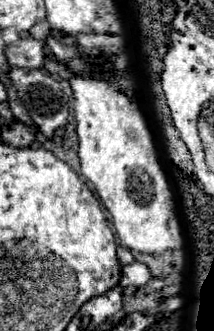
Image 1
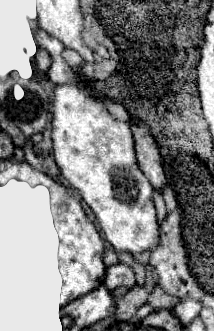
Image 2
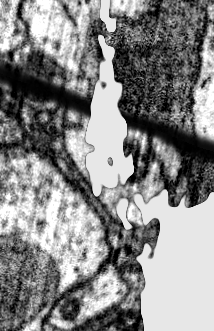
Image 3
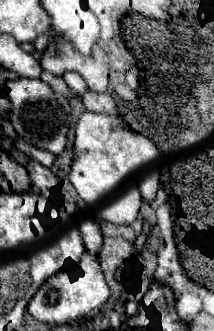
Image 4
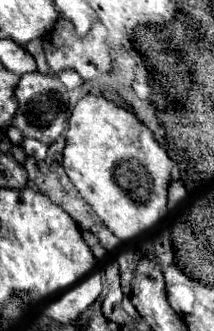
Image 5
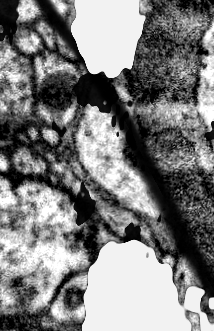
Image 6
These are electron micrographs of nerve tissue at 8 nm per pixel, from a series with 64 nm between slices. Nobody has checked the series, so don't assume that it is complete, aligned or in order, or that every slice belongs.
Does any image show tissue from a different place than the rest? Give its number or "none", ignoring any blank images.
none

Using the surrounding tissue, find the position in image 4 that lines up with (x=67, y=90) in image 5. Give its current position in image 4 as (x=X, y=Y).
(x=74, y=100)

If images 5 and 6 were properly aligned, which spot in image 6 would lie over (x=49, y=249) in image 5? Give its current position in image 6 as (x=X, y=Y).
(x=56, y=227)

